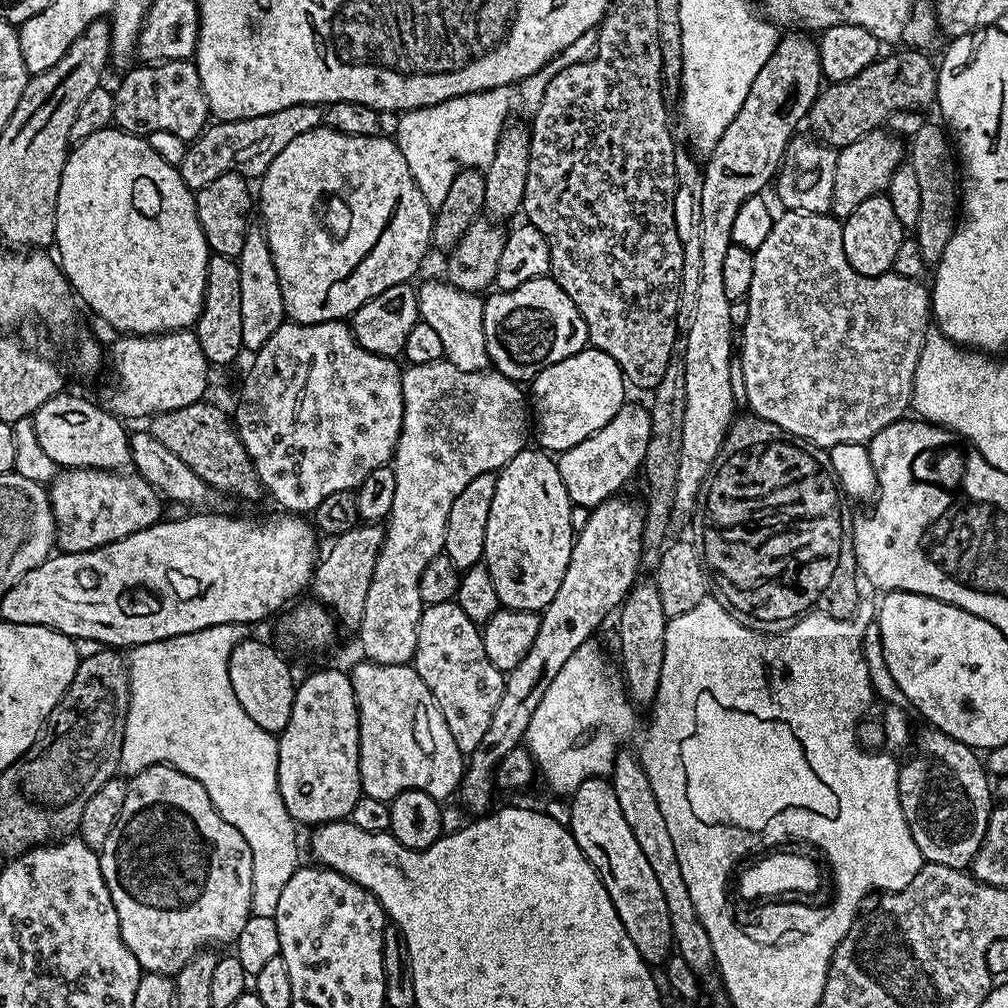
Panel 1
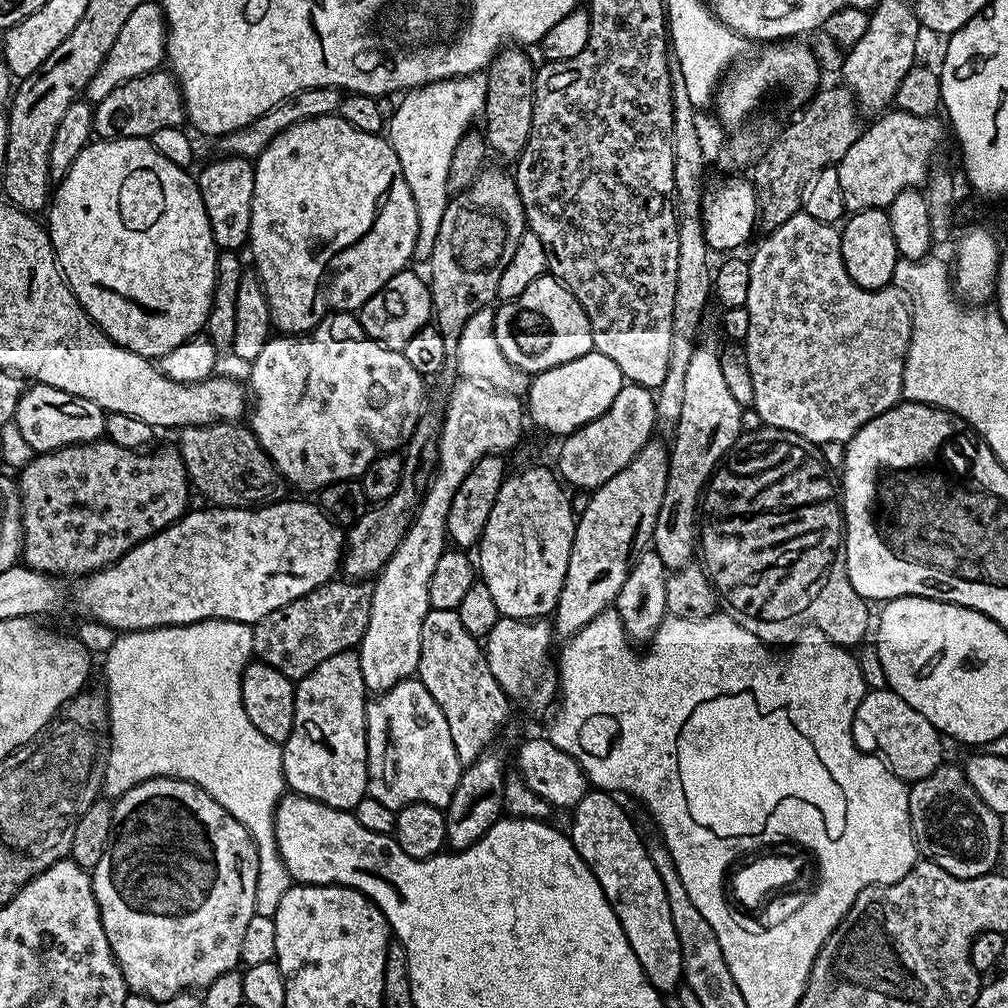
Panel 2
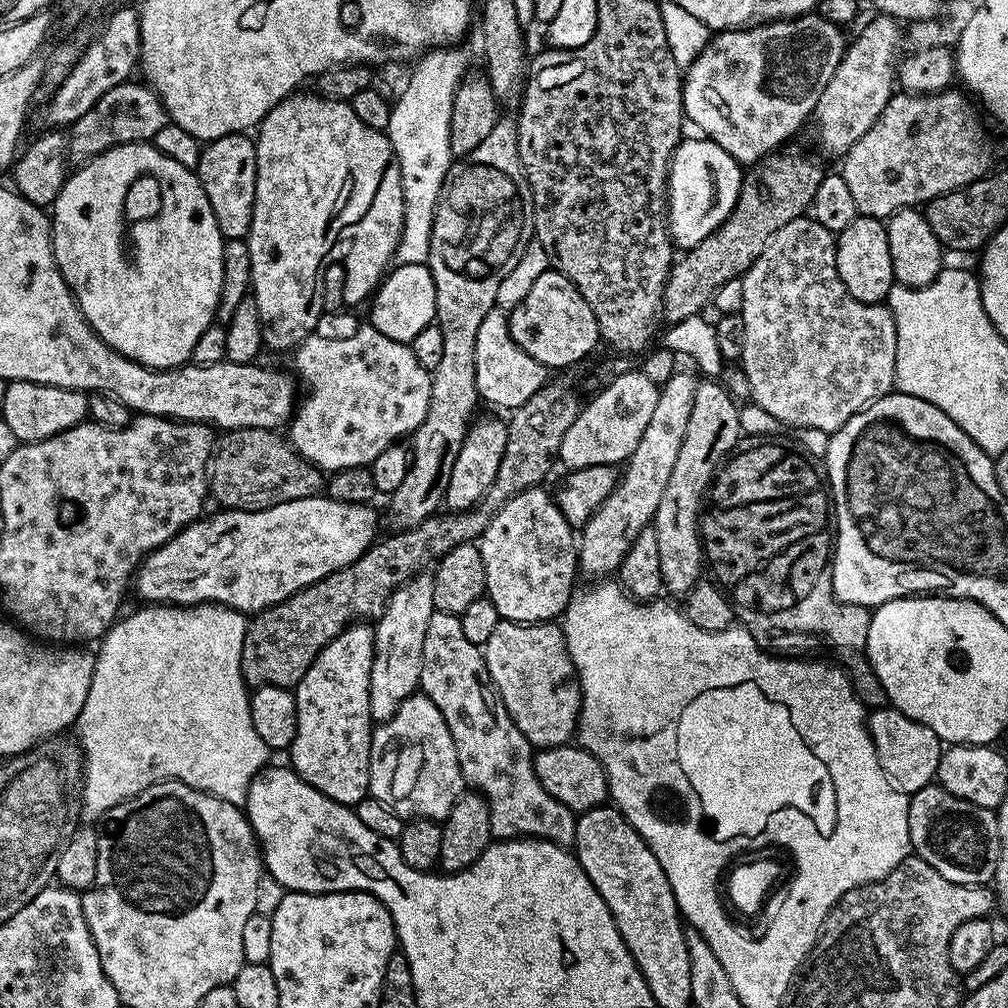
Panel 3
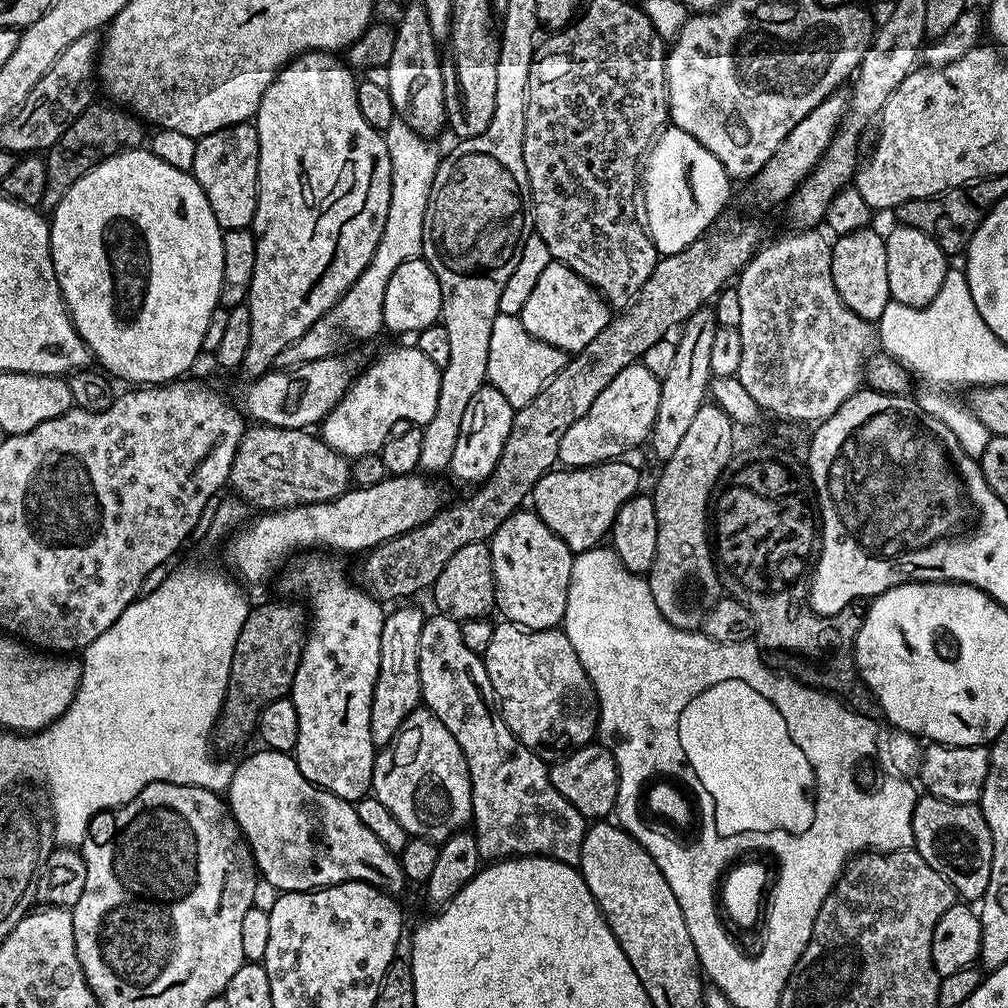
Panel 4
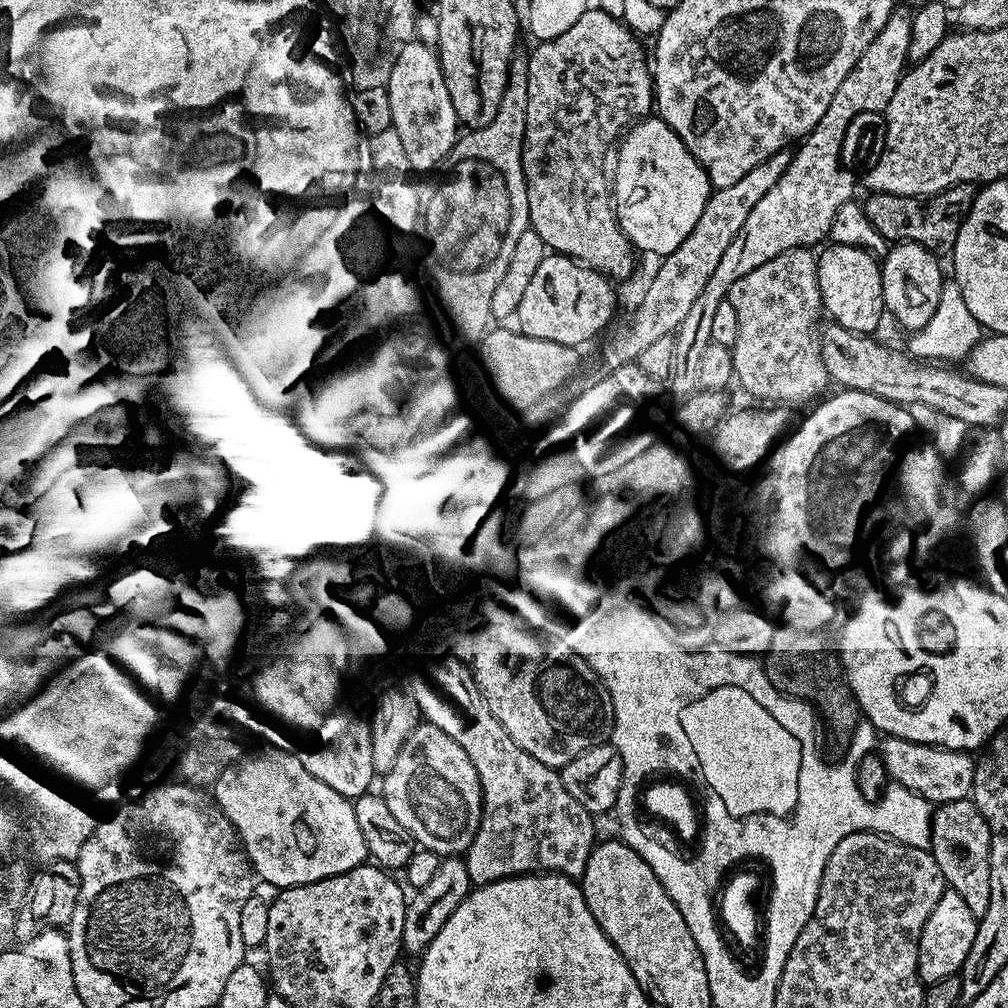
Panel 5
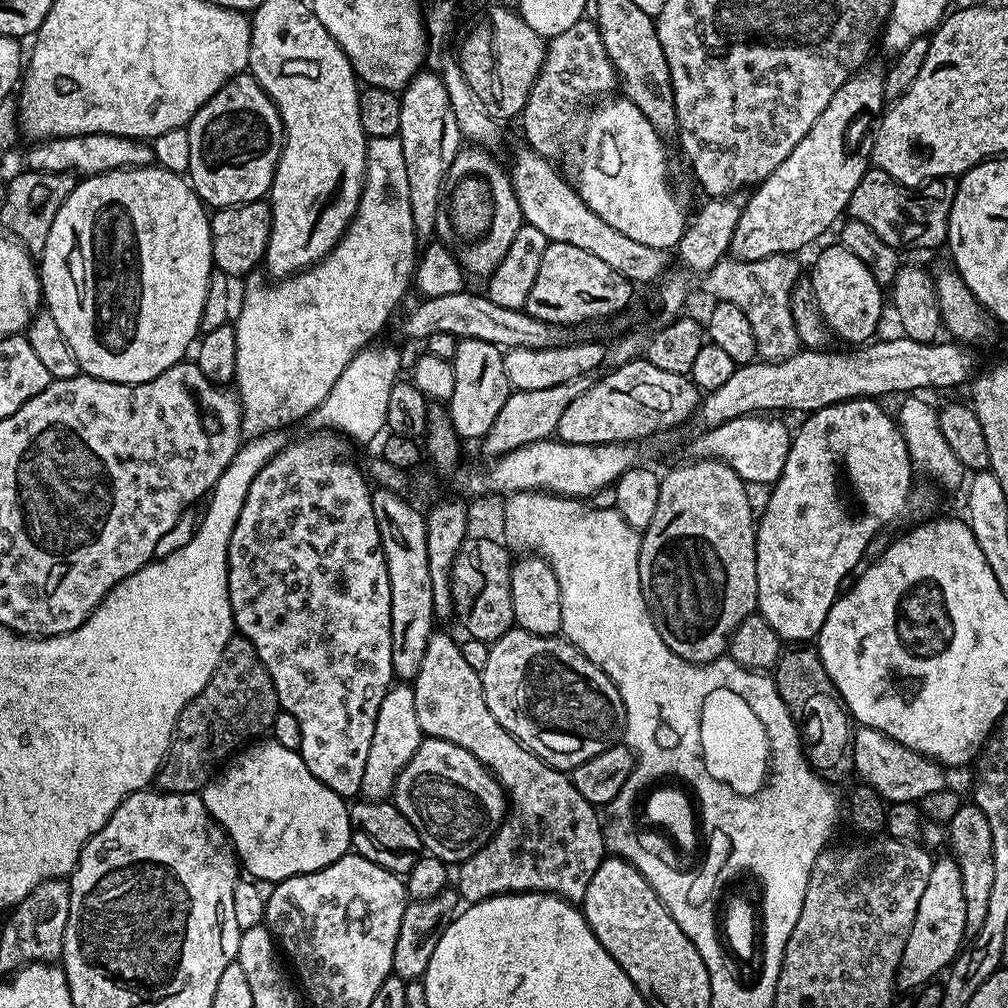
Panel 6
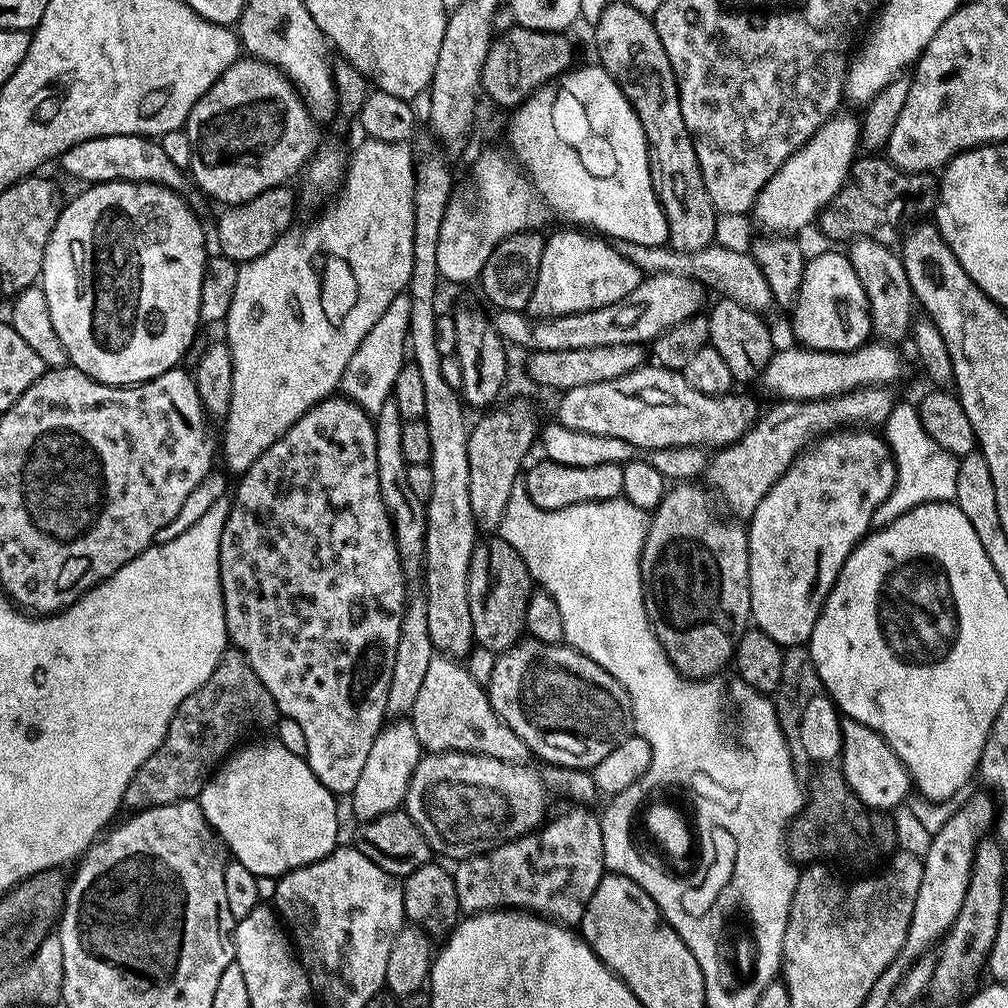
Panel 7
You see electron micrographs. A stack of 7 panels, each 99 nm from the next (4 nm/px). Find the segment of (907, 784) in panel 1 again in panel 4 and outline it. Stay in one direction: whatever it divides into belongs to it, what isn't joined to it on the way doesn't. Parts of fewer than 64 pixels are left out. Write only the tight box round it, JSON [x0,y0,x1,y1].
[912,795,994,901]

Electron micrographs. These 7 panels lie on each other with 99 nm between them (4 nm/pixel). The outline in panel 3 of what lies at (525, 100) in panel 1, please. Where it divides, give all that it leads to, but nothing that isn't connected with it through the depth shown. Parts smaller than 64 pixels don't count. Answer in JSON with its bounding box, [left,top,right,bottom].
[386,46,469,264]

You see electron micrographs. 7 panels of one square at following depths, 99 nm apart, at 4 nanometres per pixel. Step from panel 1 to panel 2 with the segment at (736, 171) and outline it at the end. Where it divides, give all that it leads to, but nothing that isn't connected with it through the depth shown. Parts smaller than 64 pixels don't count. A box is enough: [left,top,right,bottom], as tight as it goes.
[651,340,744,570]

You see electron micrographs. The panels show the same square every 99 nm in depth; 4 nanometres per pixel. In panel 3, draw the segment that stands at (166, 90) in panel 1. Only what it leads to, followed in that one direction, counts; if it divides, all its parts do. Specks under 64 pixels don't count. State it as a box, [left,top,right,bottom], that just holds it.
[67,82,170,165]

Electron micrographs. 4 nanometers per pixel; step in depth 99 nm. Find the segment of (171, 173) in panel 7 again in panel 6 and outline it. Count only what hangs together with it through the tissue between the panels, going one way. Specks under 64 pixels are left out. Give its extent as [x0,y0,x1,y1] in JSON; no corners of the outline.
[25,134,153,178]

